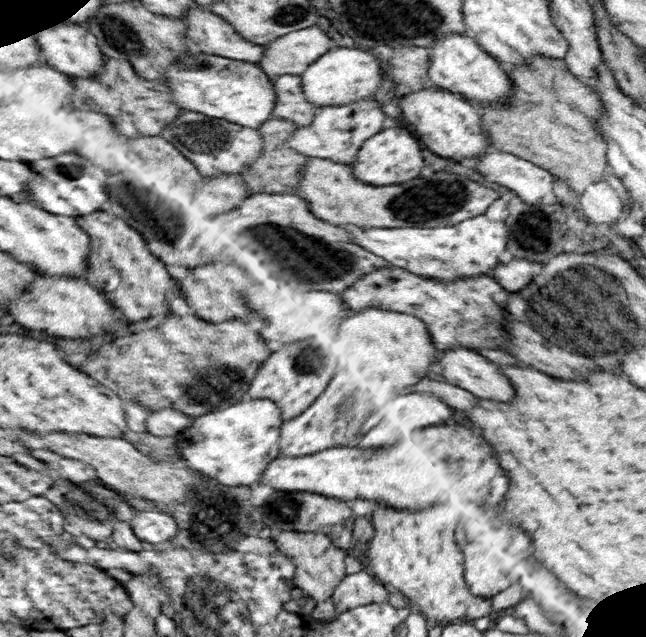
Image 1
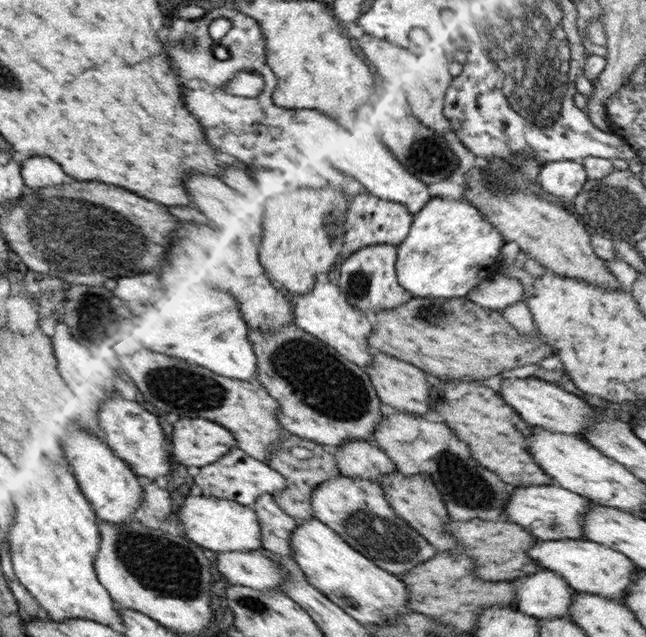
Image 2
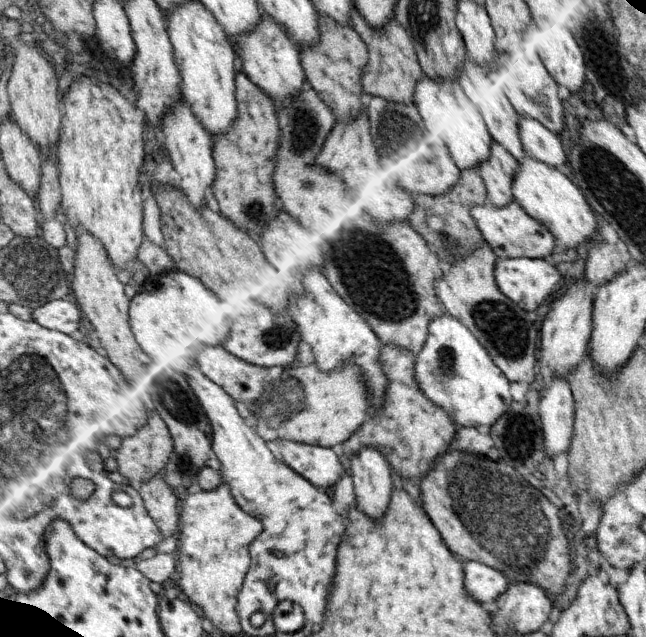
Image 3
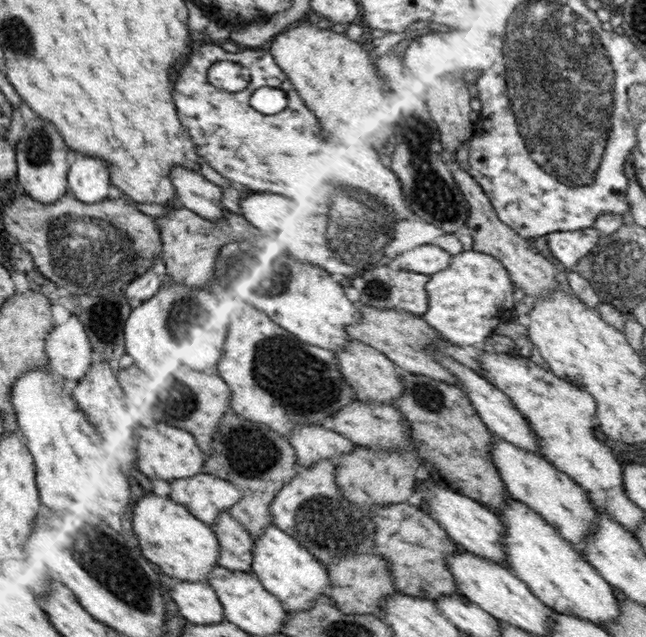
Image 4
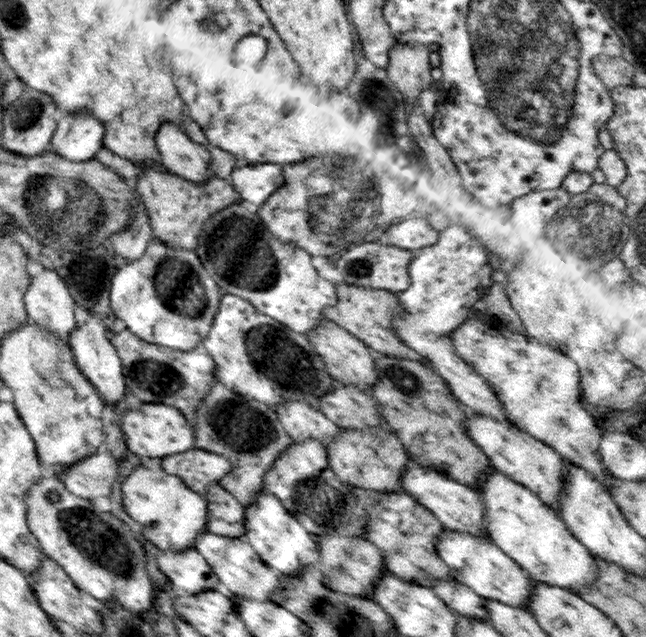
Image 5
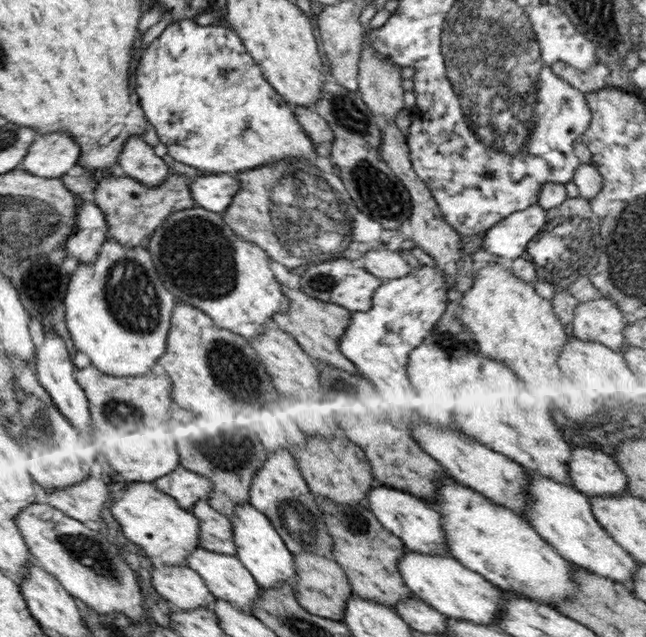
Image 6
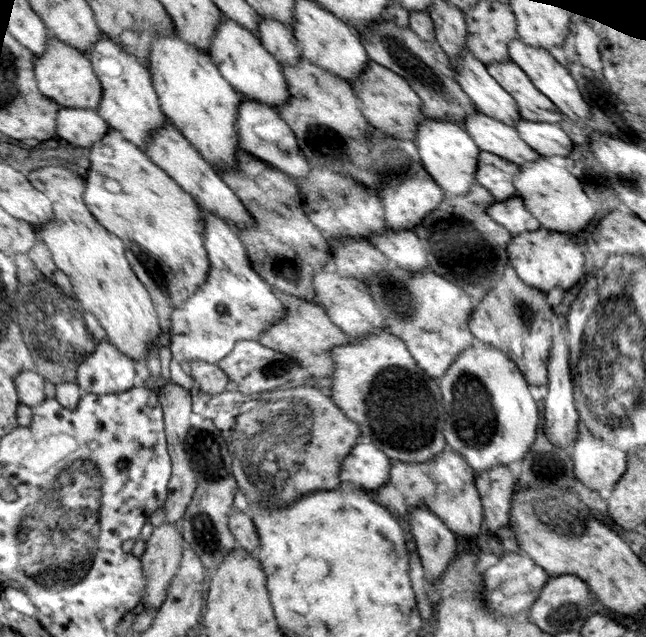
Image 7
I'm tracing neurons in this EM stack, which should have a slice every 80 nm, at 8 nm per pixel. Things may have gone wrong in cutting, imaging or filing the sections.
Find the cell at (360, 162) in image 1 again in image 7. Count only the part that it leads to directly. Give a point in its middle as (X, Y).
(545, 256)

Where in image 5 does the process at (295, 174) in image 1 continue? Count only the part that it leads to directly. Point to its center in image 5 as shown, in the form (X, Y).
(247, 432)

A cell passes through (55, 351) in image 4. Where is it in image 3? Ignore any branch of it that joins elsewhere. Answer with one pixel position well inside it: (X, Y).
(556, 410)

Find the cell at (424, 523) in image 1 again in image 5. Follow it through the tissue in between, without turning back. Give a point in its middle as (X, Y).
(313, 22)

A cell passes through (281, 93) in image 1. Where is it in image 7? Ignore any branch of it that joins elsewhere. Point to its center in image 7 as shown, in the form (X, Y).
(495, 175)

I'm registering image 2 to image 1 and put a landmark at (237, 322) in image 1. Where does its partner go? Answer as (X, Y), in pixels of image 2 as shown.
(399, 359)

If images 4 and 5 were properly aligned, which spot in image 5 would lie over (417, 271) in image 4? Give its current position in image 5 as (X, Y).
(401, 248)

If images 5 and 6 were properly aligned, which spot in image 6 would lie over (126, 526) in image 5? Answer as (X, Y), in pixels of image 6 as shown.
(127, 547)

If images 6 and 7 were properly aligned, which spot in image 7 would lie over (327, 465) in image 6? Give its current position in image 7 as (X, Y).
(339, 198)

